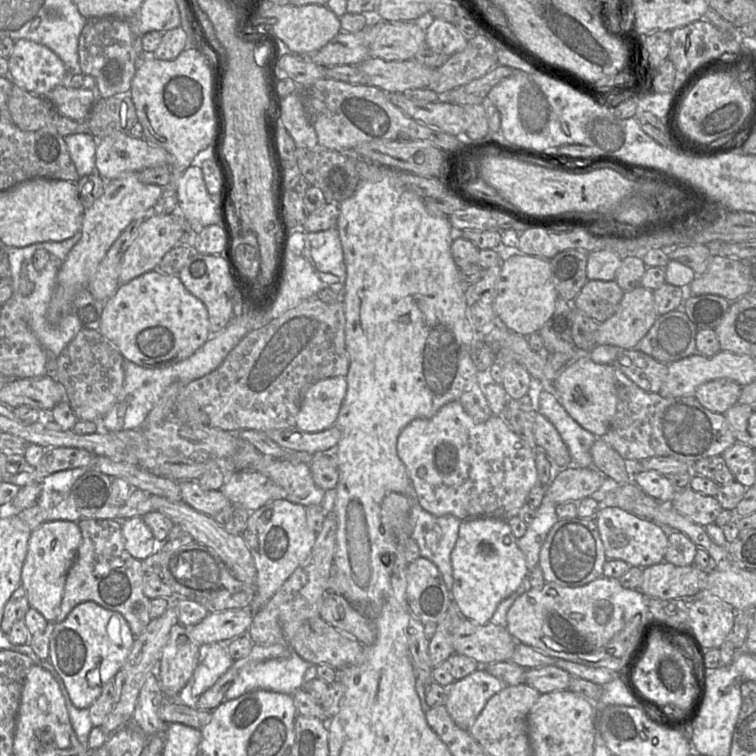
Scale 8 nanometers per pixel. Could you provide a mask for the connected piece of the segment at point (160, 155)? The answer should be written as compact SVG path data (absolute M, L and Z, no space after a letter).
M113 133L97 140L95 165L102 178L112 180L123 173L140 172L157 165L168 165L171 169L169 153L144 138Z

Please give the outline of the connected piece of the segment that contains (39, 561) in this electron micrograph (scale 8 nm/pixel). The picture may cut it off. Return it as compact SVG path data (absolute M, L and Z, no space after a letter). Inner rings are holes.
M45 521L31 532L22 567L21 585L25 588L30 607L41 613L48 622L55 622L60 613L66 577L81 540L78 522L73 521Z

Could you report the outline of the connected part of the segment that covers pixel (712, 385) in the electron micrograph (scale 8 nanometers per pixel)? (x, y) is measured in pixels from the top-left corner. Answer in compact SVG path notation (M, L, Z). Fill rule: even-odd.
M716 379L700 385L695 398L711 412L725 414L738 403L742 387L729 379Z

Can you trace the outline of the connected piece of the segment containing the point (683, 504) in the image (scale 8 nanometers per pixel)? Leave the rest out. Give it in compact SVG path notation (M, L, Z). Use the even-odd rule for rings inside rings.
M689 486L677 490L671 505L678 513L703 527L714 523L722 511L715 496L695 492Z

